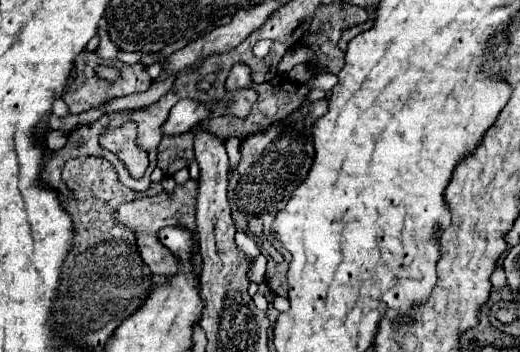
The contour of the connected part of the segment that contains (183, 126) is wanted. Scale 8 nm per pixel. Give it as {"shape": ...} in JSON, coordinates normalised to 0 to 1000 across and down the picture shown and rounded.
{"shape":[[[348,284],[340,290],[340,301],[329,307],[321,347],[310,358],[310,381],[348,386],[398,335],[402,335],[402,295],[383,295],[375,284]]]}

